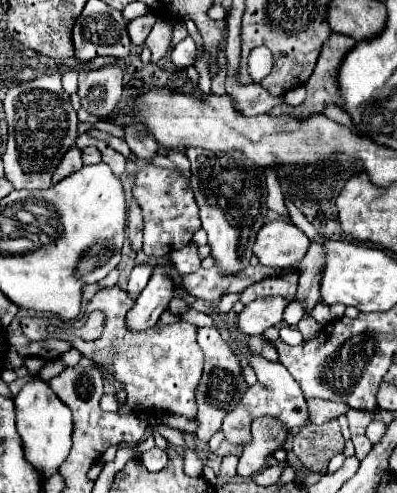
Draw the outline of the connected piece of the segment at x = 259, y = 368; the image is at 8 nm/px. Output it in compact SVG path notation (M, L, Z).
M225 323L225 327L231 331L231 337L233 337L233 341L237 343L237 355L239 355L239 357L245 357L247 363L253 367L255 375L257 375L257 383L255 383L253 387L249 387L249 389L243 393L241 401L235 405L235 409L231 409L231 411L227 413L227 417L225 417L225 421L223 421L225 439L231 441L233 445L241 445L241 447L247 445L247 443L249 443L249 437L251 437L251 433L249 433L251 421L253 421L255 417L263 417L263 415L273 415L273 417L277 417L277 419L285 425L285 429L291 429L291 431L303 427L303 425L307 423L307 419L309 419L307 403L303 401L303 393L301 393L299 385L293 381L291 373L283 367L281 361L269 361L269 359L265 359L265 357L253 353L243 341L237 339L237 335L233 333L231 323Z

